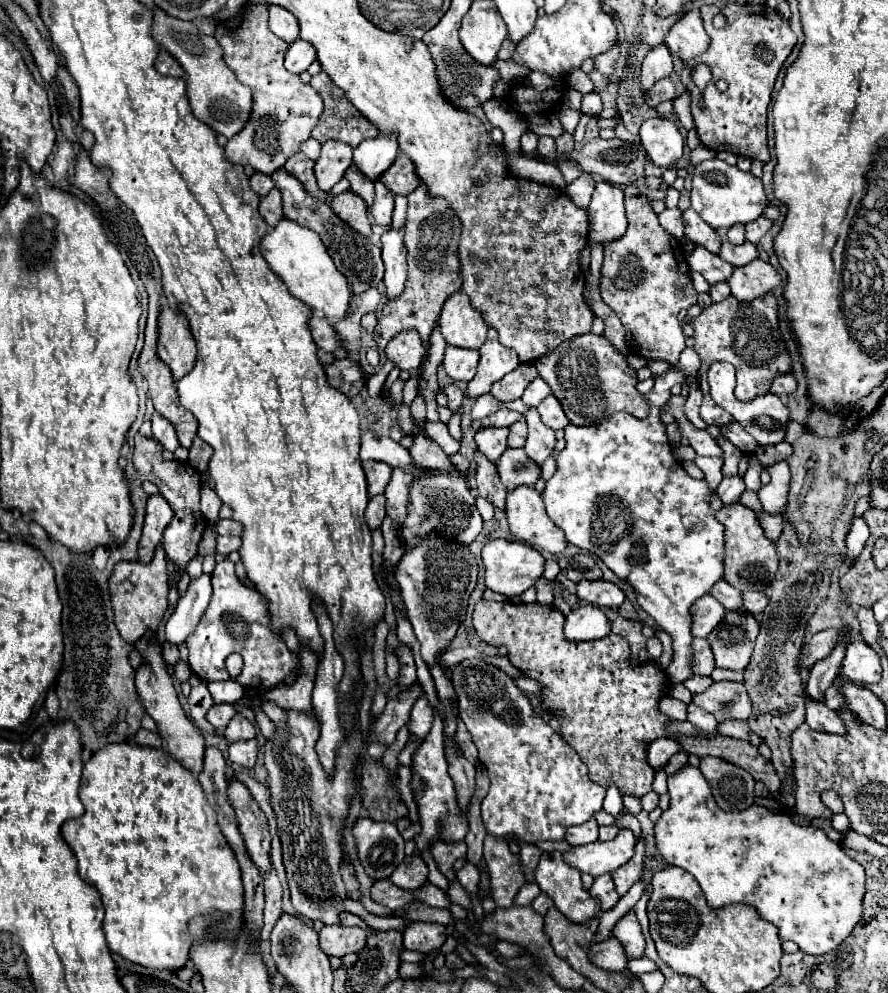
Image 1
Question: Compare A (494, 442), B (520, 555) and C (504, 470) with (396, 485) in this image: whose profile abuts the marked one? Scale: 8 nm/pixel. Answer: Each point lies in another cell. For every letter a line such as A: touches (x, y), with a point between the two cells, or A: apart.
A: apart
B: apart
C: apart

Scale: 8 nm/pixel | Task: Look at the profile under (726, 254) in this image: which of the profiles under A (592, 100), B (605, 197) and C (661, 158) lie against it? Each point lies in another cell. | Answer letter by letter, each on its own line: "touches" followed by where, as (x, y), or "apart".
A: apart
B: apart
C: apart

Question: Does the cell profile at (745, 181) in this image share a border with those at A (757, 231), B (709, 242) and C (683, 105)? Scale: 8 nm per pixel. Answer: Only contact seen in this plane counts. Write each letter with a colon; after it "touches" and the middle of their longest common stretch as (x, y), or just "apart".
A: touches (753, 219)
B: touches (703, 219)
C: apart

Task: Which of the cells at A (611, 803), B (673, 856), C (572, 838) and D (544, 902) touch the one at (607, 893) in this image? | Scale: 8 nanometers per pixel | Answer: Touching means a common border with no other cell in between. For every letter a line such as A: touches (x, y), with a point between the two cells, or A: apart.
A: apart
B: apart
C: apart
D: apart

